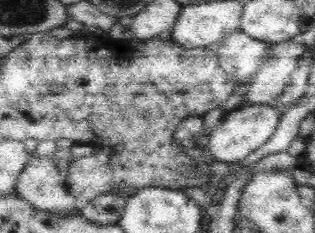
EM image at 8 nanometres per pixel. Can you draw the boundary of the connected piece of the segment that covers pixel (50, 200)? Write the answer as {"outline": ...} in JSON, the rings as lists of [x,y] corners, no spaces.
{"outline":[[[32,155],[28,165],[22,169],[16,181],[16,194],[24,198],[30,205],[40,211],[55,213],[56,215],[78,215],[76,199],[68,191],[66,174],[57,168],[57,161],[36,158]]]}

